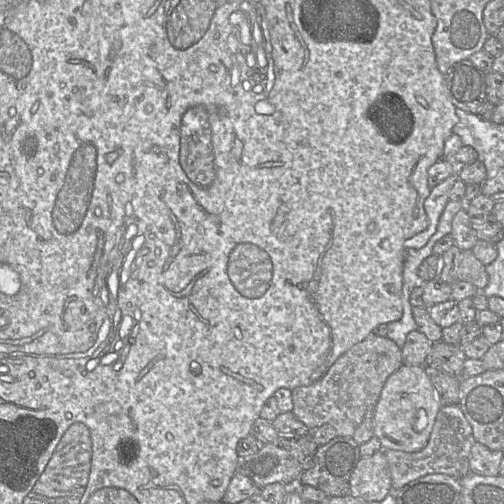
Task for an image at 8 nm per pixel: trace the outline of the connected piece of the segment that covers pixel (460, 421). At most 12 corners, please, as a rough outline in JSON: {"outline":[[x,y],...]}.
{"outline":[[458,404],[442,406],[418,452],[385,450],[392,491],[428,474],[470,473],[476,440]]}

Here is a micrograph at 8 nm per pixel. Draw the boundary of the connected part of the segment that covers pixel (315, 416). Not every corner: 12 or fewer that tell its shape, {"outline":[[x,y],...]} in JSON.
{"outline":[[371,333],[321,380],[291,390],[292,413],[353,437],[402,351]]}

